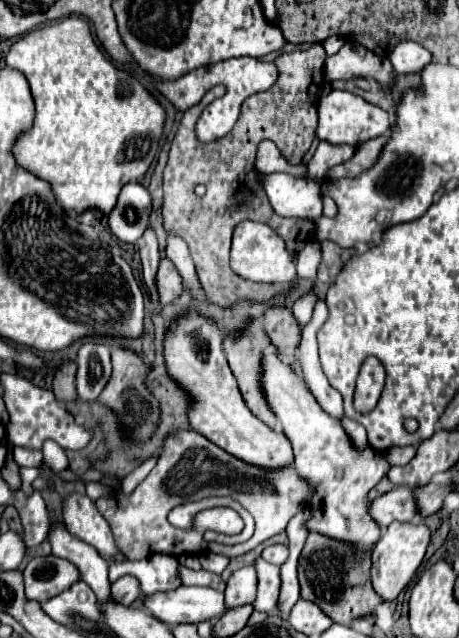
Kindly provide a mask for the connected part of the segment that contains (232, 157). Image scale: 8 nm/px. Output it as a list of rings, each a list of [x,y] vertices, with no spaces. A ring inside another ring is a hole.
[[[314,43],[306,51],[282,53],[276,57],[276,67],[280,71],[278,81],[272,89],[250,95],[244,99],[240,117],[232,131],[216,143],[202,145],[196,139],[196,121],[204,107],[214,99],[226,93],[226,87],[216,85],[212,87],[200,103],[190,107],[180,123],[180,129],[174,137],[170,157],[164,169],[164,229],[168,235],[178,235],[186,241],[190,255],[194,259],[200,283],[206,291],[210,303],[216,303],[222,309],[232,309],[242,301],[252,303],[252,283],[234,275],[228,267],[228,253],[230,253],[230,239],[234,227],[244,221],[262,221],[270,225],[286,243],[290,257],[296,261],[302,247],[314,237],[314,223],[308,219],[284,219],[272,213],[270,203],[266,201],[266,191],[260,181],[260,173],[252,159],[256,157],[256,147],[262,139],[270,139],[278,145],[280,153],[286,157],[288,163],[300,163],[304,153],[310,149],[312,139],[316,137],[316,103],[312,99],[310,83],[320,89],[320,81],[324,78],[323,65],[326,52],[322,43]],[[196,181],[202,181],[207,187],[206,195],[196,197],[192,187]]]

